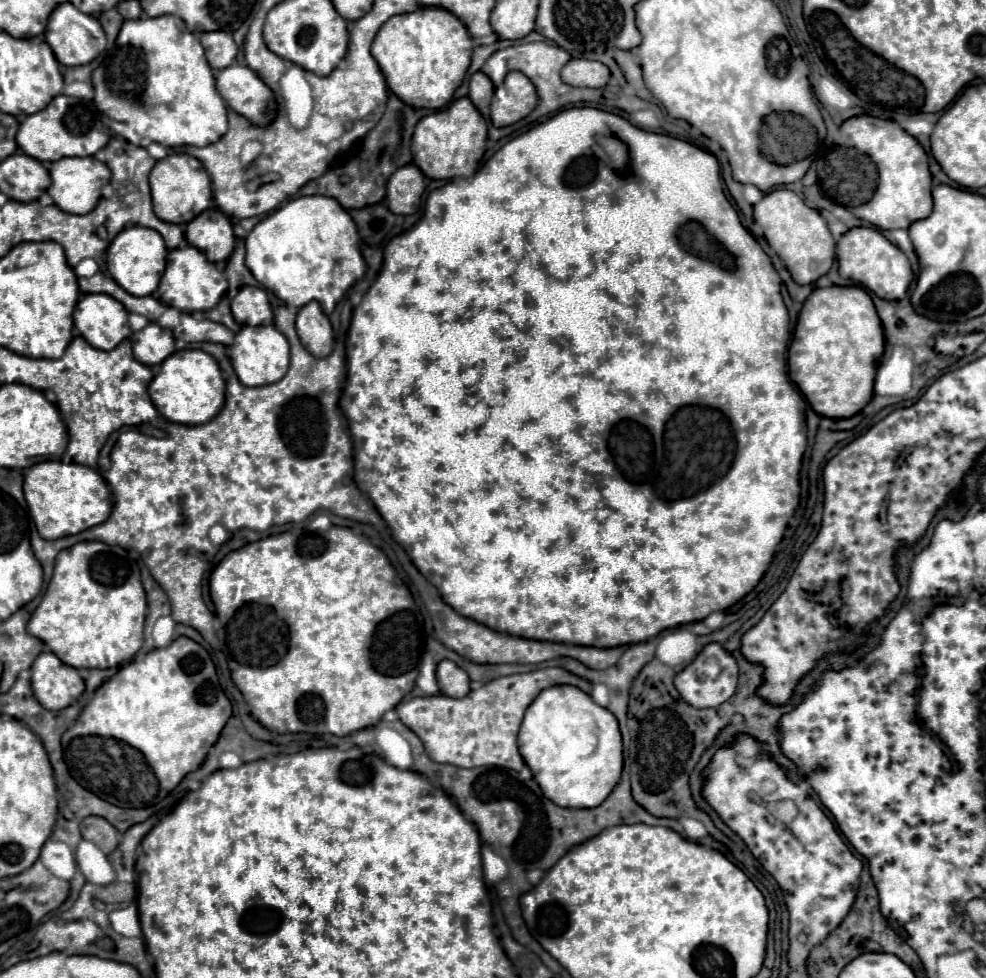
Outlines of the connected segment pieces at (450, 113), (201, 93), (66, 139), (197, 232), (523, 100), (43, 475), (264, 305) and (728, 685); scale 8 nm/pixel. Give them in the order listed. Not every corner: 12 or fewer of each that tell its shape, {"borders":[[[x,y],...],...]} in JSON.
{"borders":[[[468,98],[424,116],[414,164],[432,180],[472,176],[486,120]],[[126,20],[96,108],[134,146],[228,130],[200,40]],[[54,104],[26,116],[16,134],[40,162],[94,156],[110,140],[100,116],[74,134]],[[216,208],[186,226],[210,262],[234,250],[232,222]],[[510,72],[496,88],[490,118],[496,128],[526,118],[538,104],[534,84]],[[34,464],[24,496],[46,540],[112,512],[106,480],[84,464]],[[244,286],[234,298],[234,320],[242,326],[272,324],[262,288]],[[708,644],[674,680],[694,708],[724,704],[736,690],[736,660]]]}

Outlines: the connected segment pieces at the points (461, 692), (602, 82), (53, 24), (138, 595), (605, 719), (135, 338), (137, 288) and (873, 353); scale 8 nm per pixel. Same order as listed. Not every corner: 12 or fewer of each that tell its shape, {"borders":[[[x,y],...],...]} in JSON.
{"borders":[[[452,660],[436,670],[440,692],[464,698],[470,692],[468,674]],[[572,58],[562,80],[576,88],[604,88],[610,70],[602,62]],[[70,2],[46,26],[64,66],[92,62],[106,46],[100,22]],[[126,550],[56,556],[28,632],[72,668],[142,648],[146,592]],[[576,686],[524,714],[518,750],[562,808],[600,806],[622,774],[614,714]],[[156,322],[132,332],[136,360],[162,364],[176,350],[172,330]],[[124,228],[108,246],[110,276],[150,296],[164,274],[156,230]],[[860,286],[816,288],[788,350],[812,410],[852,418],[884,332]]]}

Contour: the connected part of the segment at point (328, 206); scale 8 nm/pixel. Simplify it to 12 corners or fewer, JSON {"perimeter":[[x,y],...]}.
{"perimeter":[[300,196],[246,236],[288,306],[330,314],[364,278],[352,216]]}

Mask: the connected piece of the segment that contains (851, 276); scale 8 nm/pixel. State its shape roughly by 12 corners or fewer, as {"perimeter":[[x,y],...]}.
{"perimeter":[[876,228],[836,244],[838,272],[882,300],[902,300],[912,268]]}

